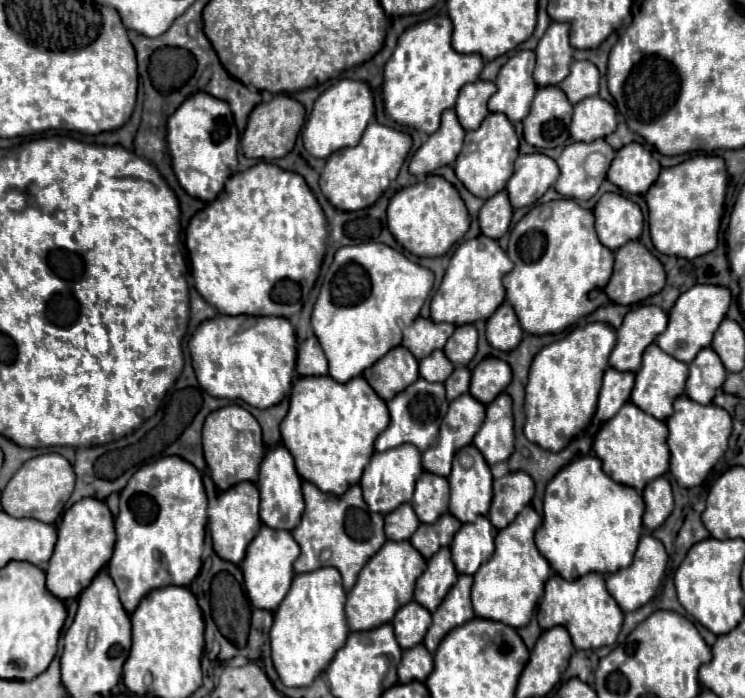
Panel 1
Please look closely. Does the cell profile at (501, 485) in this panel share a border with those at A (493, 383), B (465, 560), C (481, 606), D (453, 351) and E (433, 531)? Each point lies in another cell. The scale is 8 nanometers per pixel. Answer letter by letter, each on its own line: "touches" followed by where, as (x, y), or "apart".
A: apart
B: touches (491, 523)
C: touches (513, 518)
D: apart
E: apart

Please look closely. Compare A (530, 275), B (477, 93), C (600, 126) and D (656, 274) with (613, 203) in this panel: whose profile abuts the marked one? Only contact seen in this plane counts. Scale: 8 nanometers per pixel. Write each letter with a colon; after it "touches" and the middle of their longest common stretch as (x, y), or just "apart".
A: touches (597, 234)
B: apart
C: apart
D: touches (625, 243)

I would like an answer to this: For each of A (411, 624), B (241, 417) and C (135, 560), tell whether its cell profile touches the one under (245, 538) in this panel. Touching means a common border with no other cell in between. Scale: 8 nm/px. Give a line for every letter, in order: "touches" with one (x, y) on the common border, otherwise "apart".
A: apart
B: touches (238, 483)
C: touches (206, 517)

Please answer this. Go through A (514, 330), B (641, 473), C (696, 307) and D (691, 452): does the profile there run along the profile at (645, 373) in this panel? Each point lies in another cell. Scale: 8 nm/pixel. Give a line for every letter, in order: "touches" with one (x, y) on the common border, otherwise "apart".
A: apart
B: touches (645, 411)
C: touches (669, 354)
D: touches (672, 406)

